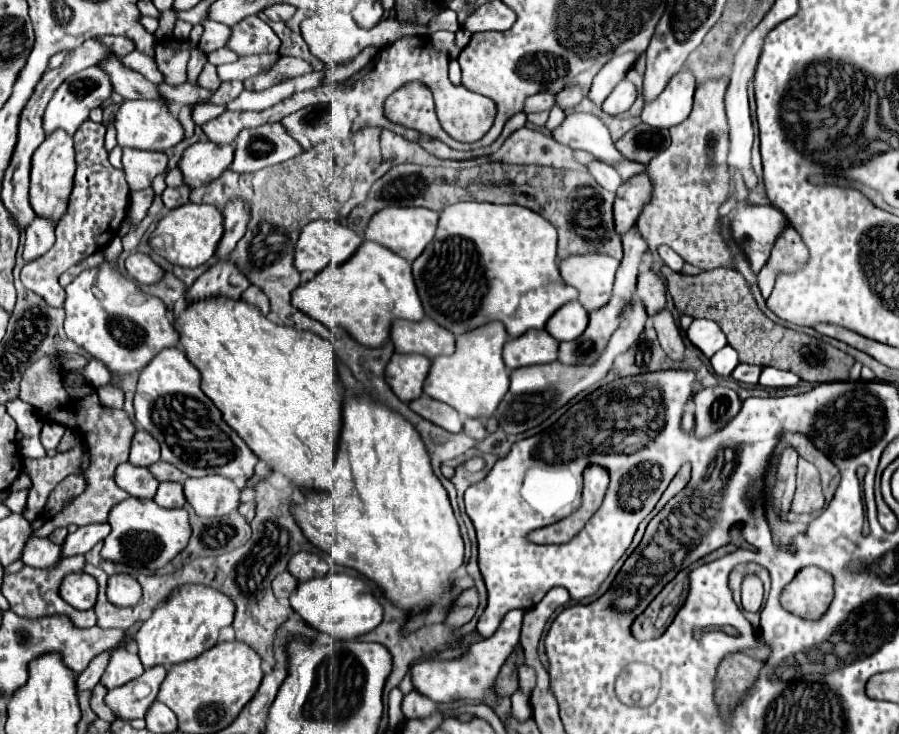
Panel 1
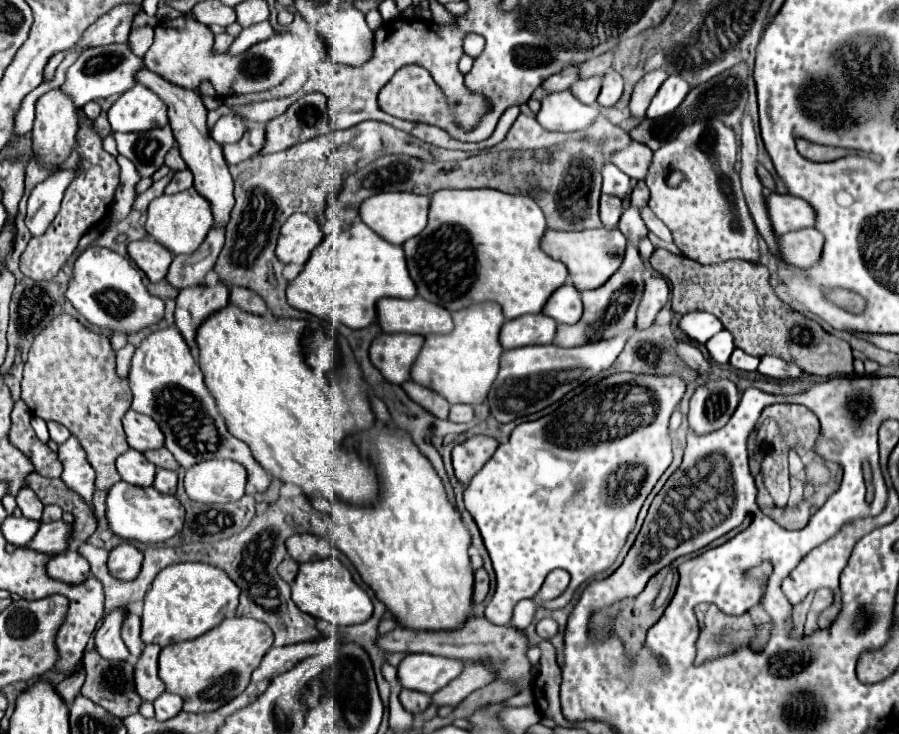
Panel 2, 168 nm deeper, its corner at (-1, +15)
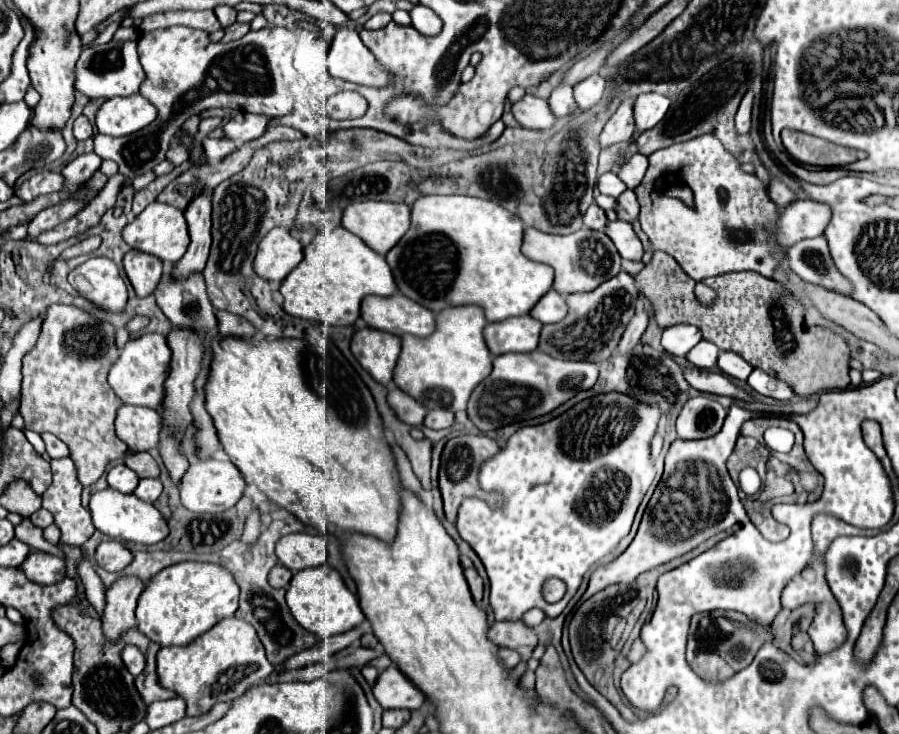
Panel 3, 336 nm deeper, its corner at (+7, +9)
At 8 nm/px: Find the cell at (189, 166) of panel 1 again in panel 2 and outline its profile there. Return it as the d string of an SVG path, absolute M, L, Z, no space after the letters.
M228 114L216 122L216 126L210 130L210 134L218 144L230 144L230 142L240 140L246 130L248 130L248 126L244 124L242 116Z

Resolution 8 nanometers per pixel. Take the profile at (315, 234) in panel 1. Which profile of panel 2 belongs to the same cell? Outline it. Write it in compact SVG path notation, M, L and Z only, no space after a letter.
M292 214L280 228L276 256L282 264L304 264L322 238L324 232L312 216Z

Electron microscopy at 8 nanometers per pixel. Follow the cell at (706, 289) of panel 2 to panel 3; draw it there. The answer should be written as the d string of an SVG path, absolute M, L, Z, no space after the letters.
M654 252L652 260L636 276L636 282L642 294L652 300L658 326L696 324L704 340L714 342L720 350L736 352L754 368L776 374L776 378L784 380L798 396L850 386L848 344L828 328L808 328L804 324L802 304L780 282L760 276L758 272L730 272L706 278L704 284L716 292L716 300L712 306L702 306L694 294L696 282L688 278L666 252Z

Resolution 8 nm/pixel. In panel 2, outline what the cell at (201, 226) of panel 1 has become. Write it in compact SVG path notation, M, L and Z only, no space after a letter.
M190 188L188 192L180 192L180 194L172 194L172 196L162 194L162 196L154 198L148 206L148 214L146 214L146 222L144 222L144 230L158 244L168 248L172 254L194 252L202 244L202 240L210 228L212 228L210 204L194 188Z

